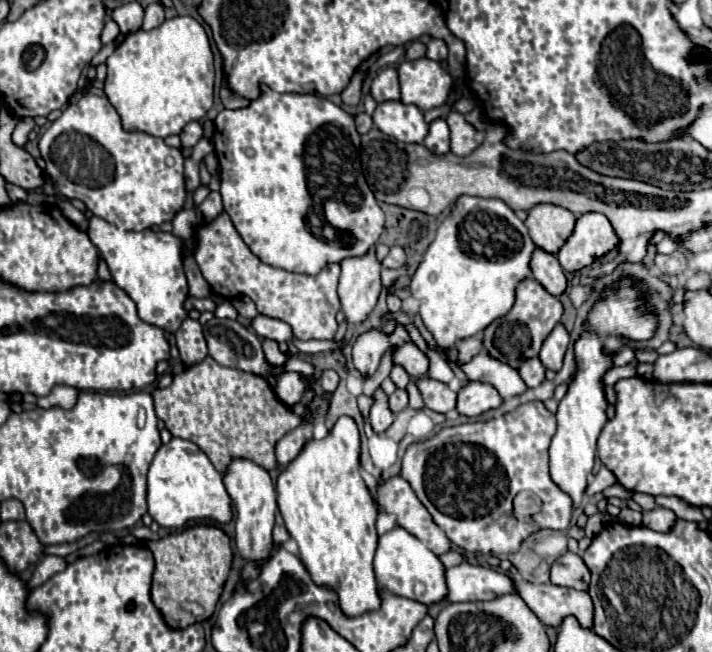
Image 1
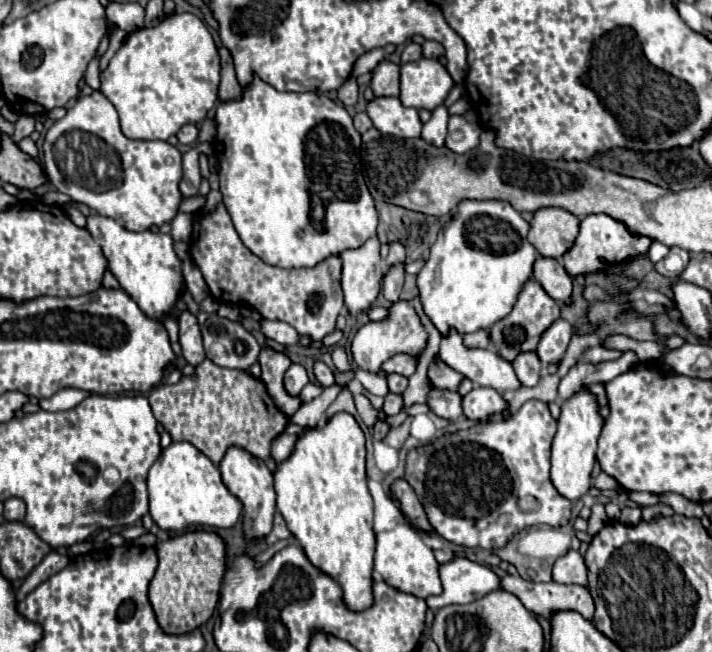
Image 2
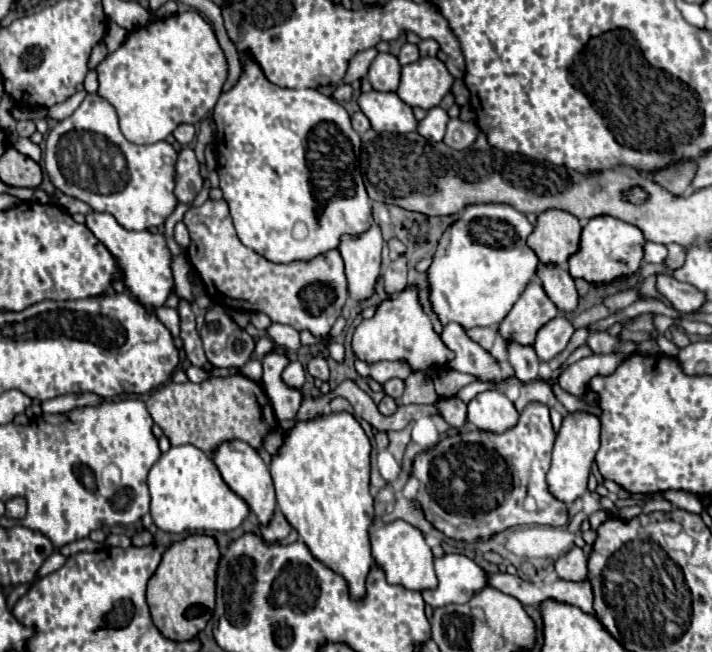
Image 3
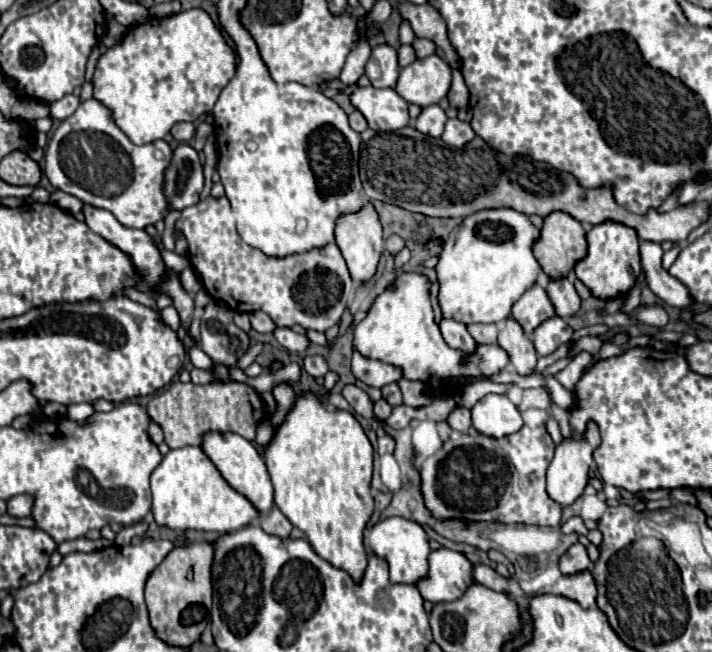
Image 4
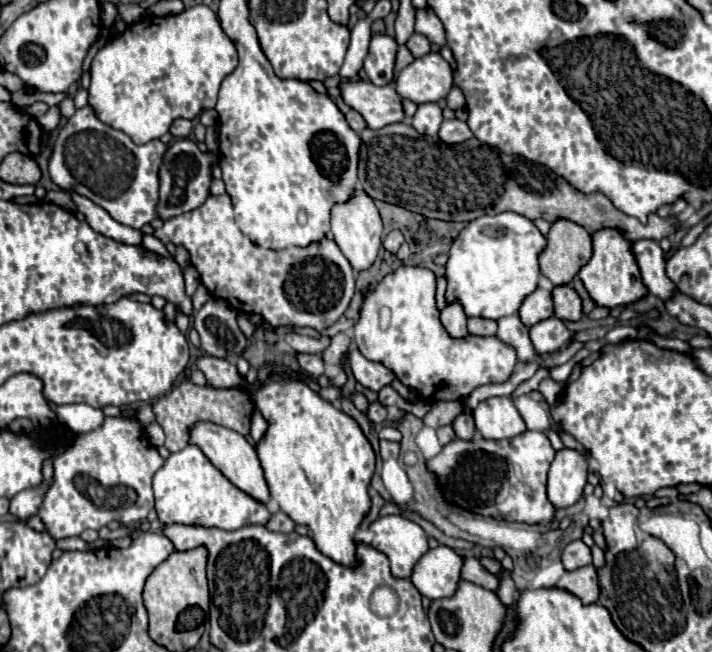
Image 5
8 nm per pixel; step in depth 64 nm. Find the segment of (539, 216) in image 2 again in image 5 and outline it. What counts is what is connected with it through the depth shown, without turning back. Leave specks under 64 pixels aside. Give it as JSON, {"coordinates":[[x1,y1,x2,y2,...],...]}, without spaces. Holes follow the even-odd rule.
{"coordinates":[[558,220,552,224,546,240,548,246,540,254,540,272,554,286,570,284,592,258,592,236,570,220]]}

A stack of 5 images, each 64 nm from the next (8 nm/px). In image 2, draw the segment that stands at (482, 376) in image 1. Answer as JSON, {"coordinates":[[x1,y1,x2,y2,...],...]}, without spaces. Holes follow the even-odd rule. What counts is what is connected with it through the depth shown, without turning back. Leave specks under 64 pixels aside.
{"coordinates":[[452,328,452,332,442,338,438,356,450,368,472,380,476,386,490,386,500,394,520,388,520,380,516,378,514,368,508,360,496,356,490,350,468,348,456,328]]}

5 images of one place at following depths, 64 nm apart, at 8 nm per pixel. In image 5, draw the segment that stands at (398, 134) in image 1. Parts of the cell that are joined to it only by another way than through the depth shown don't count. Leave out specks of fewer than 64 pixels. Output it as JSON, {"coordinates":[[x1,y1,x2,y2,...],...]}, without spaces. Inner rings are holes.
{"coordinates":[[342,80,338,88,342,100,362,114,368,128,382,128,404,118,400,96,390,84,374,86,364,80]]}

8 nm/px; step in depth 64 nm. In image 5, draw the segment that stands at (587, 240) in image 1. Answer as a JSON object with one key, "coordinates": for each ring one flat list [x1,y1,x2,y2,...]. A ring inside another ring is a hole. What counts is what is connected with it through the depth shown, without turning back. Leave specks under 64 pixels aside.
{"coordinates":[[598,230,592,234,592,242,594,242,594,254,590,258,590,262,580,270,578,278,582,280,582,284,586,286,590,298,604,308,626,308,630,304,636,304,640,298,644,298,648,294,648,288,644,288,644,282,640,278,640,270,638,264,634,260,634,254,630,252,630,242,622,238,622,234,618,230]]}

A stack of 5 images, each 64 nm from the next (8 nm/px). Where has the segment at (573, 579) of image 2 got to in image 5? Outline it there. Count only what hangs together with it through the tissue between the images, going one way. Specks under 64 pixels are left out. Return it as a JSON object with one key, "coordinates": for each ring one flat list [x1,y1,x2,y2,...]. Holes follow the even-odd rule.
{"coordinates":[[574,540,574,542,570,542,564,548,562,562,564,562,566,570,576,570,580,566,592,564,592,552,590,552,590,548,582,540]]}

